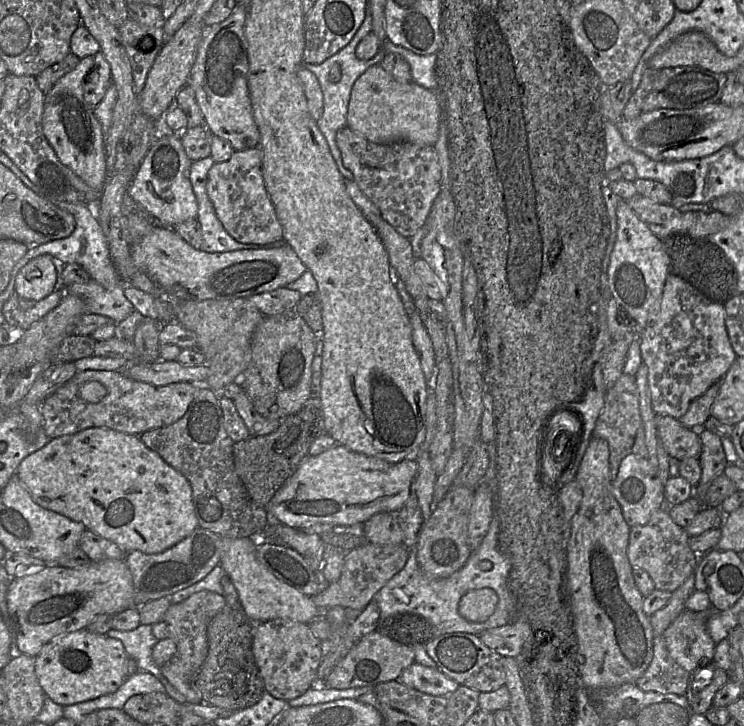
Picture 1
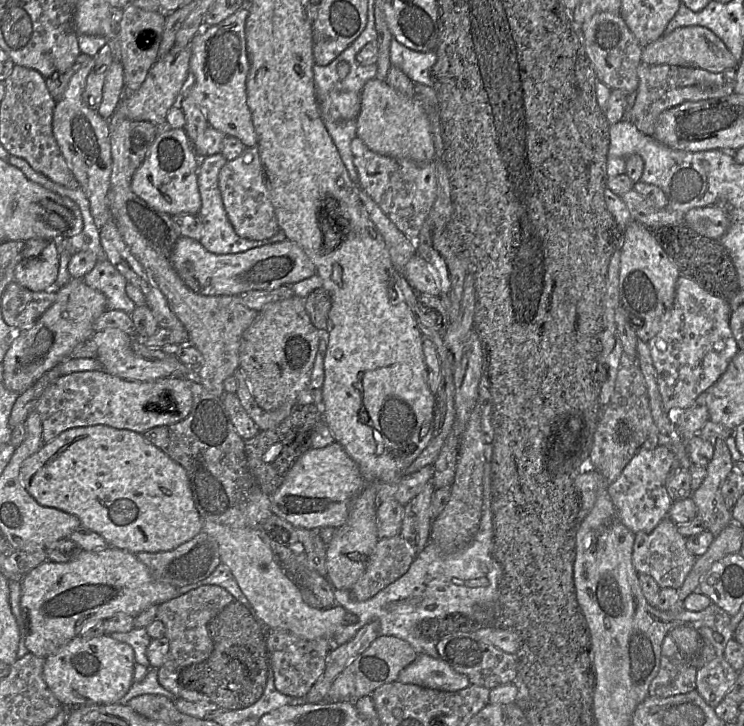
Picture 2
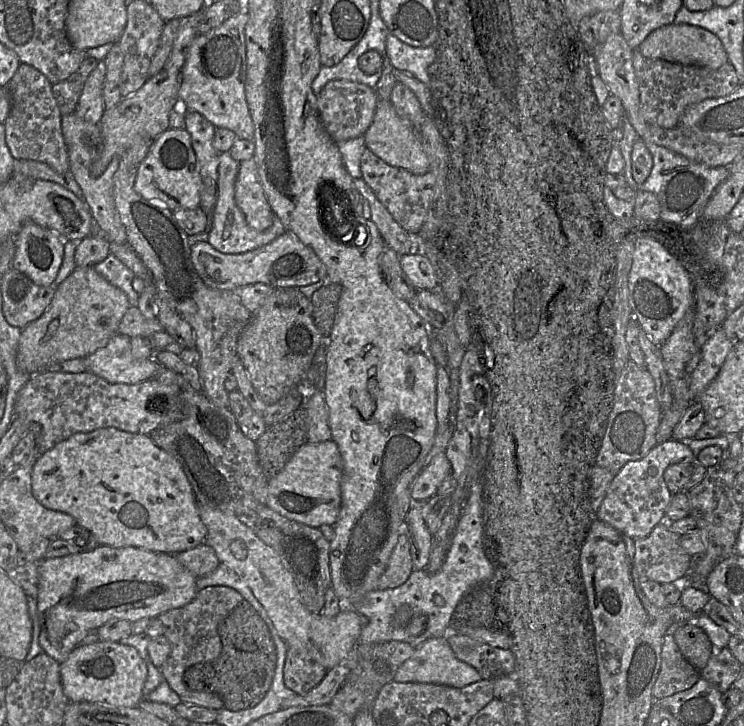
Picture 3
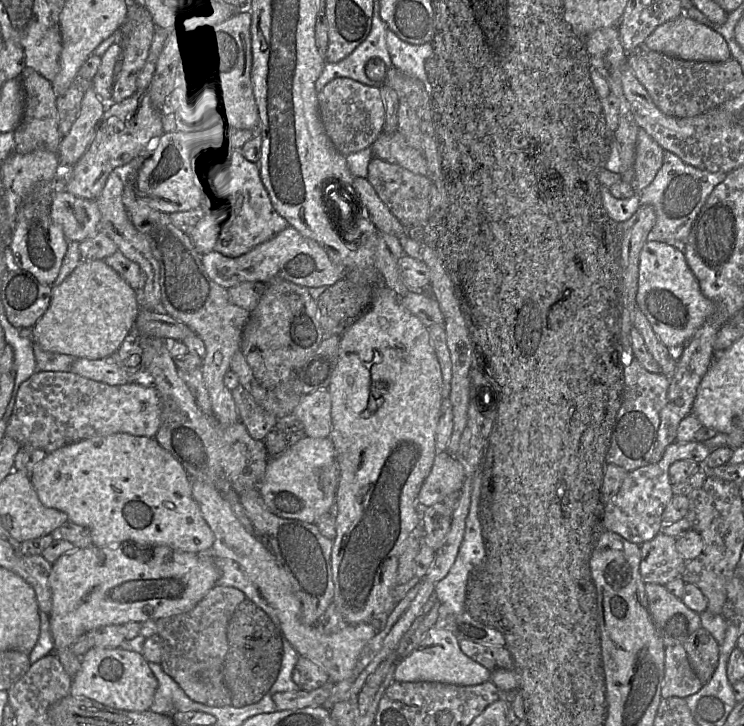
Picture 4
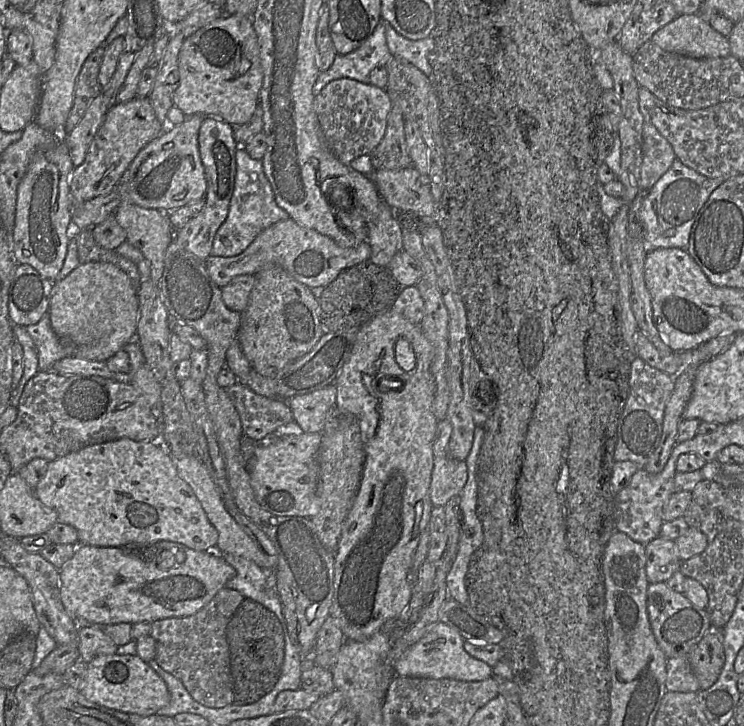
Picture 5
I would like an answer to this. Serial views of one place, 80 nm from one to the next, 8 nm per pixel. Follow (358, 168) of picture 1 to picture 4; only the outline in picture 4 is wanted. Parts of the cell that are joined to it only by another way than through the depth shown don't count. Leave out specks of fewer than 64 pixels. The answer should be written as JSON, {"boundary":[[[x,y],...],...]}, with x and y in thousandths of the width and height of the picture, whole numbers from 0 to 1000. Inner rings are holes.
{"boundary":[[[503,215],[496,223],[493,248],[544,314],[571,311],[575,306],[579,281],[579,248],[575,241],[558,240]]]}

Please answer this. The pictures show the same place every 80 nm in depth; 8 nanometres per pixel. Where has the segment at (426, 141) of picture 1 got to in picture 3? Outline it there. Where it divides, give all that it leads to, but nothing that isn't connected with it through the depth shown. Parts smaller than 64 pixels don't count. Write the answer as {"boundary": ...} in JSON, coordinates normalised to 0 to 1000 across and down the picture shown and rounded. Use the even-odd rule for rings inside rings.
{"boundary":[[[509,136],[501,167],[488,190],[495,207],[523,227],[539,230],[562,241],[571,240],[578,234],[577,218],[565,189],[551,168],[534,157],[524,138]]]}

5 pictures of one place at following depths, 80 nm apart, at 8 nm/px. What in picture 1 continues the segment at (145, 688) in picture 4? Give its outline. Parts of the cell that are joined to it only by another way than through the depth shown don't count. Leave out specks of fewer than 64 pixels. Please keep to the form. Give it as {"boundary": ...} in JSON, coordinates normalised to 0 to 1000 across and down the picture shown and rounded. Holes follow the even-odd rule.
{"boundary":[[[118,866],[73,879],[47,905],[47,928],[63,961],[81,972],[149,956],[171,937],[172,901],[159,880]]]}

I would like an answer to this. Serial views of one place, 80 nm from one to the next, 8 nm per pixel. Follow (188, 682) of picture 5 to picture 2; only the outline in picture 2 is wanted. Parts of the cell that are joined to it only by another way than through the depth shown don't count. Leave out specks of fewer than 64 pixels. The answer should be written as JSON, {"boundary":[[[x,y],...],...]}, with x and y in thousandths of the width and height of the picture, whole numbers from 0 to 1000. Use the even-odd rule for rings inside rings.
{"boundary":[[[273,806],[249,818],[214,832],[211,853],[222,861],[222,876],[228,895],[219,916],[212,920],[212,938],[219,948],[237,961],[254,967],[286,968],[262,952],[251,950],[241,942],[241,930],[251,919],[277,910],[286,897],[286,883],[281,873],[282,855],[308,831],[316,828],[304,811],[293,806]]]}

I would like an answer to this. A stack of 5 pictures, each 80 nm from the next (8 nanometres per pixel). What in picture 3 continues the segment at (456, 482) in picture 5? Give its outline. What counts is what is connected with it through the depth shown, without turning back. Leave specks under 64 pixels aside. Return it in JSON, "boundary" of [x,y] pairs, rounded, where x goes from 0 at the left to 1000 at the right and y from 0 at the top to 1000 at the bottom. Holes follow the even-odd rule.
{"boundary":[[[598,623],[587,625],[570,643],[551,671],[551,685],[559,690],[575,690],[587,680],[594,664],[608,656],[608,642]]]}

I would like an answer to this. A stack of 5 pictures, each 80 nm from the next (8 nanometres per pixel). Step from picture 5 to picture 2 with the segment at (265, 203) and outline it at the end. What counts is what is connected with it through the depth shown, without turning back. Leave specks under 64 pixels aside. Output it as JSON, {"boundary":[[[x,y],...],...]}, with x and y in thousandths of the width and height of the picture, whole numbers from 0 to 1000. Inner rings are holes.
{"boundary":[[[297,211],[277,215],[274,218],[269,218],[267,220],[265,234],[266,258],[270,270],[270,287],[267,296],[273,306],[272,326],[267,331],[269,335],[284,348],[313,350],[384,331],[386,326],[379,315],[364,328],[348,332],[335,331],[319,324],[306,302],[293,253],[294,237],[305,222],[306,220]]]}

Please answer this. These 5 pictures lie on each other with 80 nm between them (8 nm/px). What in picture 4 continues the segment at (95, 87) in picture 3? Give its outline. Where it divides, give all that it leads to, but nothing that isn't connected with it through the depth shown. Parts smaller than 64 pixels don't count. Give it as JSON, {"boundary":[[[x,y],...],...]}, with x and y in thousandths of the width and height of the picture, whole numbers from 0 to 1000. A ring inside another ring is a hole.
{"boundary":[[[126,120],[120,121],[103,164],[82,193],[78,212],[83,227],[97,230],[108,220],[125,193],[142,149],[144,142],[134,136]]]}

